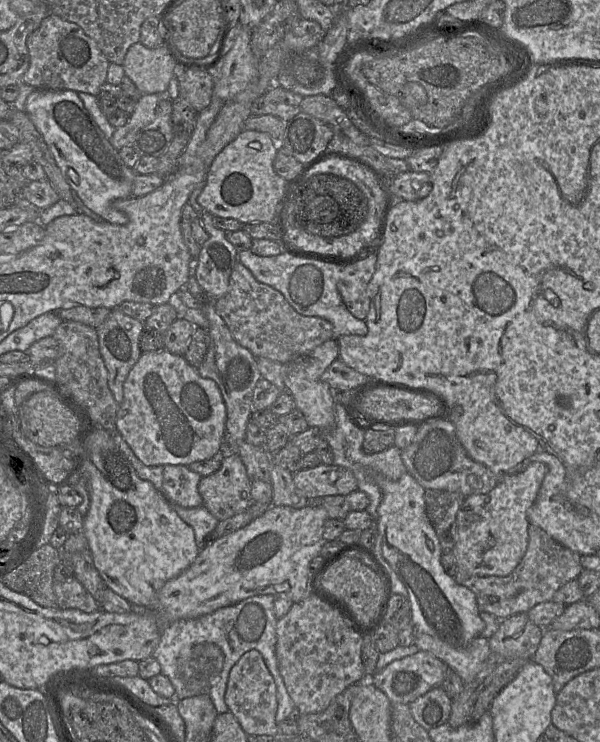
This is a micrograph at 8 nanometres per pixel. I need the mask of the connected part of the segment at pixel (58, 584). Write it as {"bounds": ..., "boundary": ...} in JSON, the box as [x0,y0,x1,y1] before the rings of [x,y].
{"bounds":[53,577,100,613],"boundary":[[[75,577],[70,581],[54,580],[53,589],[60,609],[78,609],[85,613],[100,609],[100,604]]]}

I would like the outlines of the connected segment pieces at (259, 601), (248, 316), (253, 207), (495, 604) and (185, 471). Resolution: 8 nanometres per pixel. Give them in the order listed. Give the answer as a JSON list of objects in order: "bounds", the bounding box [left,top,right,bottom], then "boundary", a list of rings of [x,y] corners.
[{"bounds":[152,594,296,724],"boundary":[[[269,594],[252,596],[234,605],[219,608],[210,614],[198,618],[177,620],[162,629],[160,642],[152,656],[160,663],[161,673],[171,681],[175,689],[175,700],[188,698],[187,688],[180,677],[180,664],[190,657],[193,646],[200,643],[213,643],[224,654],[224,666],[208,694],[218,714],[229,711],[224,696],[230,670],[241,656],[250,650],[260,652],[266,667],[274,679],[277,688],[277,712],[275,716],[277,724],[296,713],[294,703],[287,692],[278,668],[276,657],[276,624],[278,619],[275,616],[275,598]]]},{"bounds":[213,261,333,364],"boundary":[[[239,261],[230,275],[227,293],[213,301],[235,341],[256,358],[290,364],[307,356],[333,336],[333,326],[329,321],[321,317],[300,315],[278,290],[257,281]]]},{"bounds":[198,130,285,225],"boundary":[[[242,130],[213,160],[198,204],[214,217],[235,219],[243,225],[272,222],[285,182],[273,167],[279,148],[267,133]]]},{"bounds":[454,525,583,620],"boundary":[[[529,525],[527,550],[507,576],[475,576],[458,570],[454,580],[470,589],[476,596],[480,612],[488,612],[500,620],[527,613],[539,603],[550,601],[556,591],[568,581],[577,579],[583,571],[581,555],[560,544],[536,525]]]},{"bounds":[162,465,203,508],"boundary":[[[166,465],[163,467],[162,493],[171,504],[184,508],[203,506],[198,491],[202,476],[184,465]]]}]

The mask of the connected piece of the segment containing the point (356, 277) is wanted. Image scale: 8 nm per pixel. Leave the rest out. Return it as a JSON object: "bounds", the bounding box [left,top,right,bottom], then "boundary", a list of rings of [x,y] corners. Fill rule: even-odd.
{"bounds":[337,254,377,320],"boundary":[[[377,254],[342,268],[337,289],[349,312],[357,319],[365,320],[370,306],[367,286],[375,272]]]}

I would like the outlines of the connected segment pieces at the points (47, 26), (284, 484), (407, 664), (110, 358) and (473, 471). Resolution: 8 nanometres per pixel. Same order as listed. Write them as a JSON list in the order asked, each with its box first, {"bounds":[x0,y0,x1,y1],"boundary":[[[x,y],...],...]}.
[{"bounds":[22,13,109,97],"boundary":[[[50,13],[27,38],[29,67],[22,82],[37,89],[73,90],[99,97],[101,86],[107,81],[109,60],[97,42],[73,22]]]},{"bounds":[271,463,311,508],"boundary":[[[273,463],[271,468],[271,485],[273,489],[272,505],[304,508],[311,501],[295,486],[293,473]]]},{"bounds":[368,651,449,704],"boundary":[[[427,651],[394,660],[368,681],[389,698],[391,704],[410,704],[430,689],[441,686],[449,667]]]},{"bounds":[96,309,144,401],"boundary":[[[112,309],[96,331],[99,350],[108,371],[108,386],[115,401],[123,401],[124,382],[140,358],[140,335],[144,322],[131,318],[119,309]]]},{"bounds":[401,419,498,497],"boundary":[[[449,419],[434,420],[418,428],[412,443],[401,450],[402,461],[408,471],[424,489],[457,492],[464,497],[486,494],[498,483],[496,476],[488,467],[471,459],[457,438],[455,425]]]}]

